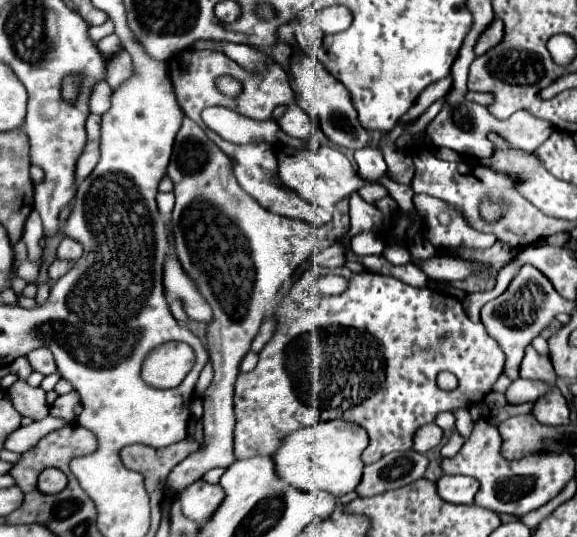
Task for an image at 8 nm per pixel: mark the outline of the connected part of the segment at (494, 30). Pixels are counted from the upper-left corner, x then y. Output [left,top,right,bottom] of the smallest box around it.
[474,17,504,55]

